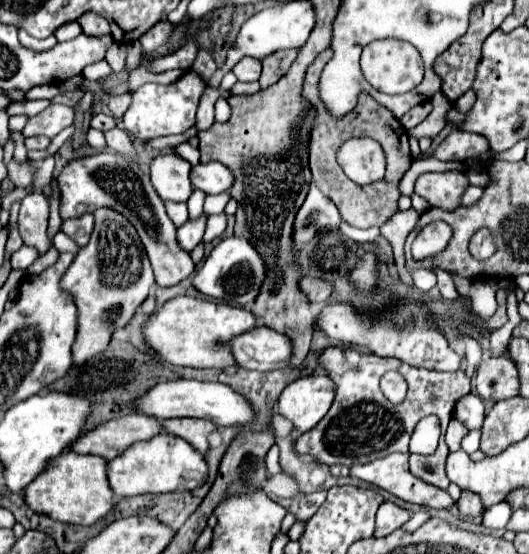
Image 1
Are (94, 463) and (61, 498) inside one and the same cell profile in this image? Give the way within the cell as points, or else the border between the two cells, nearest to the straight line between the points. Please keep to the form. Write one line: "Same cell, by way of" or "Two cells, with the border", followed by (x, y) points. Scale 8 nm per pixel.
Same cell, by way of (82, 483)

